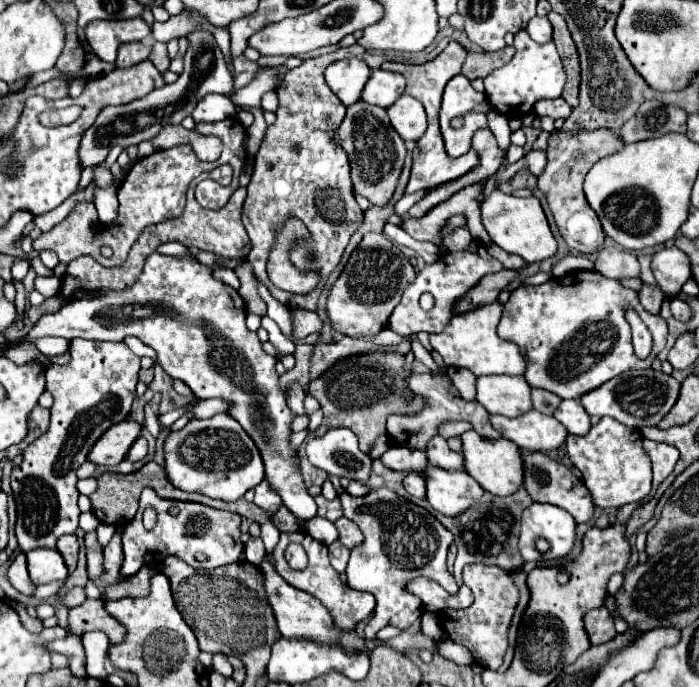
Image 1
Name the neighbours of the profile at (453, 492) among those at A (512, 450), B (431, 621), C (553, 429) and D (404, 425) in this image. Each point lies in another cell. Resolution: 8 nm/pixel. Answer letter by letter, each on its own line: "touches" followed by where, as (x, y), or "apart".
A: touches (475, 480)
B: apart
C: apart
D: apart

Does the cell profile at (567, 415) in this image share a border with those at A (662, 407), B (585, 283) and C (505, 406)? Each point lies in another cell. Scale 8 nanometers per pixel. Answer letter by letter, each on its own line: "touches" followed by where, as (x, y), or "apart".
A: touches (584, 408)
B: touches (571, 398)
C: apart

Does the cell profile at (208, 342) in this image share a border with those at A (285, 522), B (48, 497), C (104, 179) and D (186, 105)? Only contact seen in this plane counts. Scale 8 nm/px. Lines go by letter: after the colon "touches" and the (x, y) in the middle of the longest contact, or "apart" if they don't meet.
A: touches (292, 513)
B: touches (95, 339)
C: apart
D: apart

